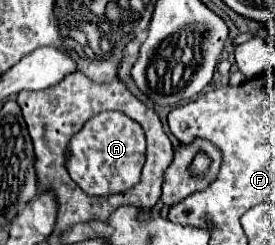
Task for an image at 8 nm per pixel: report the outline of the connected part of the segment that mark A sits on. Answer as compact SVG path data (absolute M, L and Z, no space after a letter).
M102 111L100 115L94 115L68 143L70 147L70 161L68 161L68 173L74 179L76 185L82 187L82 191L86 195L92 197L110 197L116 193L124 193L128 189L132 189L132 185L136 185L140 181L140 171L144 167L144 147L146 147L146 139L144 139L144 129L128 119L122 111Z

